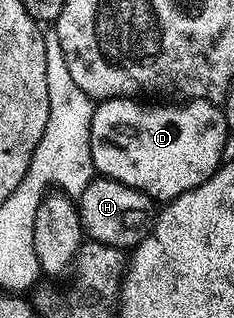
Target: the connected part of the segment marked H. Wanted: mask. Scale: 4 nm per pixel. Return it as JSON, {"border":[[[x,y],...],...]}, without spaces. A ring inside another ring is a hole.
{"border":[[[94,177],[90,181],[79,198],[79,210],[84,234],[92,242],[122,249],[136,247],[153,232],[153,221],[158,212],[154,200],[148,199],[141,191],[104,177]]]}

